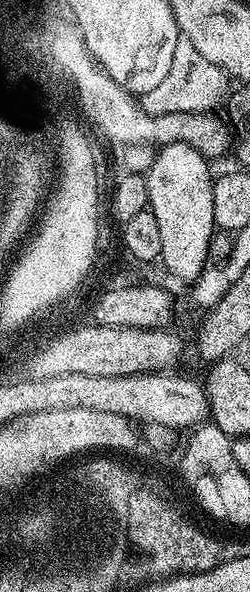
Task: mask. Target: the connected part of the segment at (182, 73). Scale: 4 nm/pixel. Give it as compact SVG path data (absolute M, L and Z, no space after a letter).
M180 36L177 48L173 53L172 66L159 86L142 94L140 105L148 114L161 118L169 113L200 113L214 110L223 99L226 100L231 93L231 79L223 69L215 63L209 62L205 55L201 55L192 47L189 39Z

